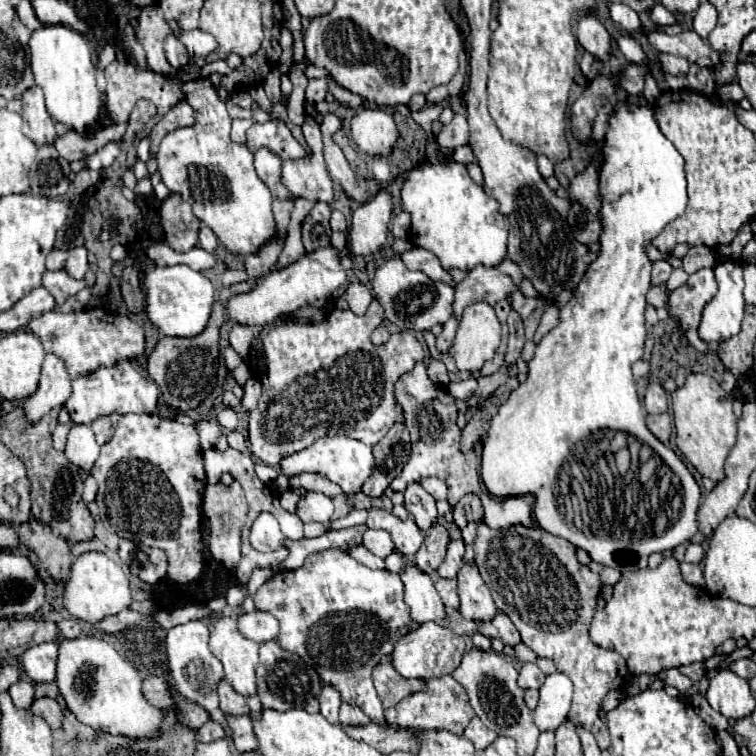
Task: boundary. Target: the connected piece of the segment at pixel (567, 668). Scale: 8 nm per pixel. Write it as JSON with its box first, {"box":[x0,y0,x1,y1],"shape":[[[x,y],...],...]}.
{"box":[473,523,629,749],"shape":[[[479,523],[473,551],[481,577],[489,583],[495,605],[509,615],[519,629],[523,643],[539,657],[553,659],[557,671],[573,681],[575,695],[569,721],[589,729],[595,735],[599,749],[607,749],[609,731],[607,723],[597,715],[599,703],[609,689],[621,689],[629,681],[629,673],[621,655],[597,647],[587,633],[601,589],[599,575],[577,561],[575,547],[569,541],[551,535],[541,527],[511,525],[507,531],[493,531],[485,523]]]}

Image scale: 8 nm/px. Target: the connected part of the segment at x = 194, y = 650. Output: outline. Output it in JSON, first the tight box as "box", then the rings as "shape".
{"box":[165,621,227,727],"shape":[[[189,621],[185,625],[177,625],[177,627],[169,629],[167,639],[165,639],[167,657],[169,657],[169,671],[175,681],[177,691],[185,699],[205,707],[217,723],[227,727],[223,711],[219,709],[219,697],[217,697],[217,683],[223,679],[223,667],[221,667],[221,661],[209,651],[207,641],[209,641],[209,629],[201,621]]]}

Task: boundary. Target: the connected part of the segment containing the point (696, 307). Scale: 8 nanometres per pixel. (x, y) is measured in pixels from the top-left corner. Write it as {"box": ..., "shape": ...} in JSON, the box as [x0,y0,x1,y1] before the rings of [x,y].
{"box":[669,269,717,333],"shape":[[[699,269],[689,275],[687,283],[669,293],[671,313],[681,321],[681,333],[685,327],[697,327],[705,303],[717,293],[717,279],[713,269]]]}

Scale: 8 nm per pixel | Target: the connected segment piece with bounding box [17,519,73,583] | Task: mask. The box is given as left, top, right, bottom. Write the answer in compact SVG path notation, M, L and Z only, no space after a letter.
M35 519L19 525L17 533L21 543L39 557L41 565L55 583L69 579L73 555L65 539L57 539L47 527L41 527L41 523L37 523Z

